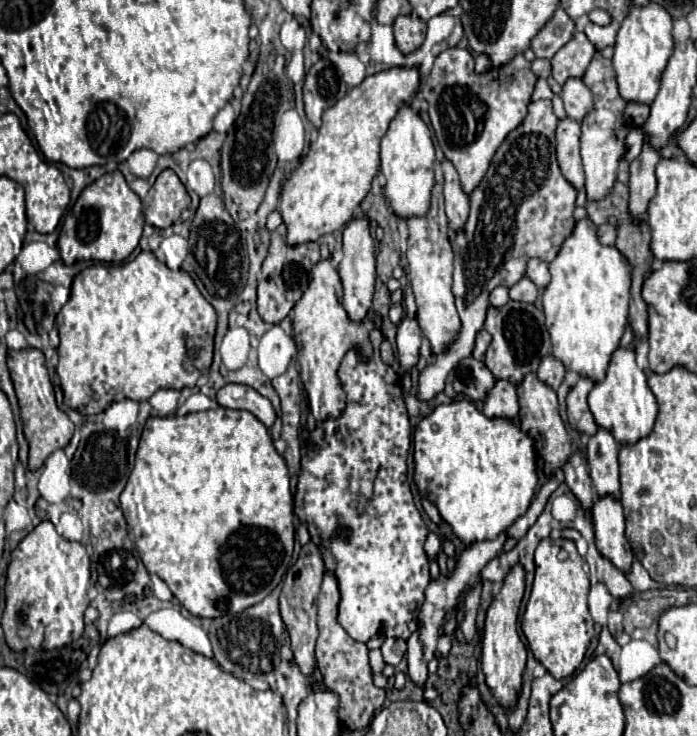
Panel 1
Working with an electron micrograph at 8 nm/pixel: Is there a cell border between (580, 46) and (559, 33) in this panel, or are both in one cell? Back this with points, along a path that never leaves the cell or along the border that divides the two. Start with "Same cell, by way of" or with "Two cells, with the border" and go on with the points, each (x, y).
Two cells, with the border (549, 60), (553, 56), (555, 56), (555, 54), (565, 44), (567, 44), (569, 40), (571, 40), (573, 34), (576, 31)

